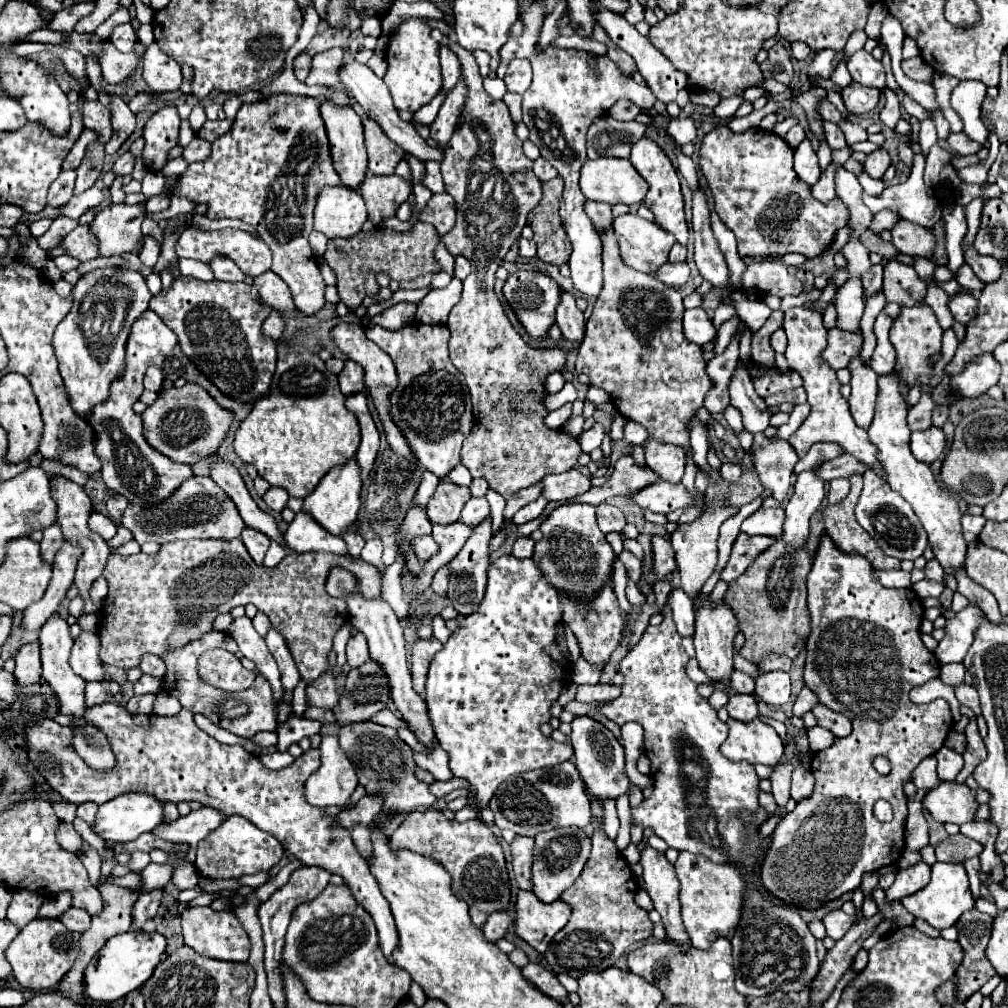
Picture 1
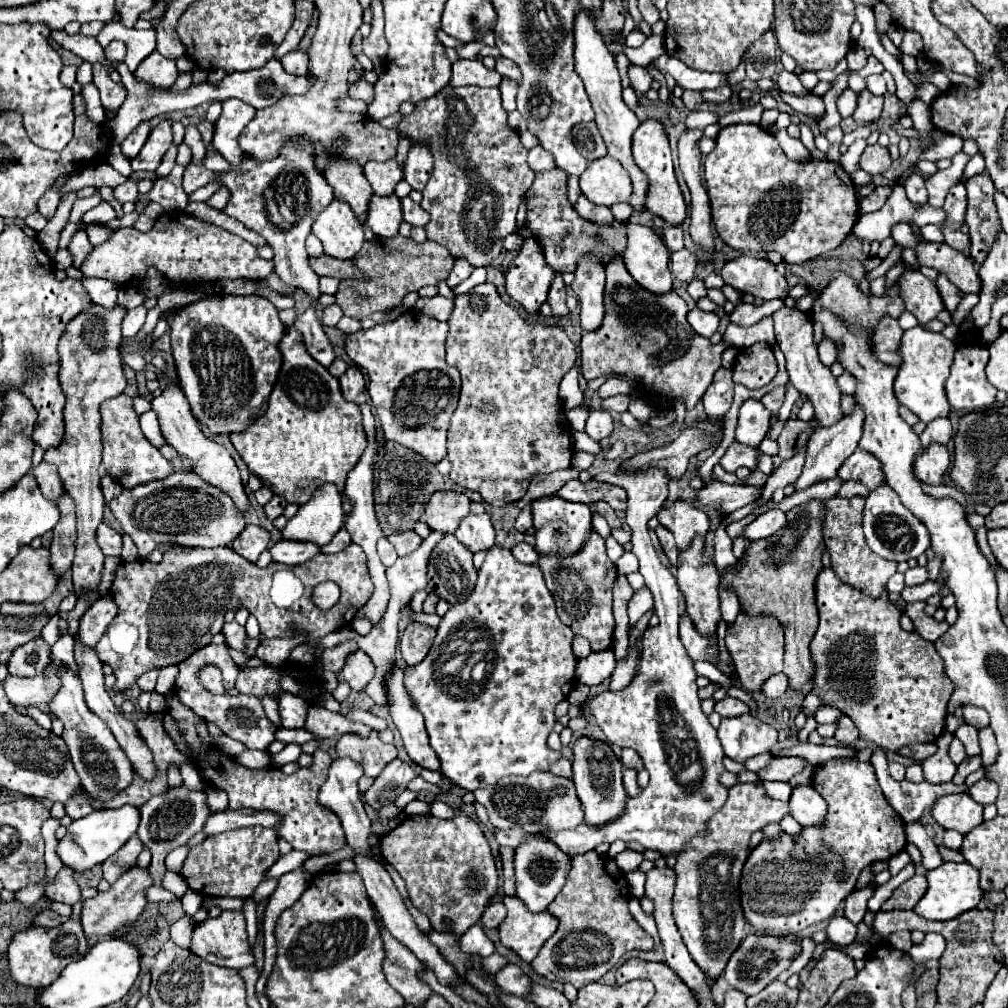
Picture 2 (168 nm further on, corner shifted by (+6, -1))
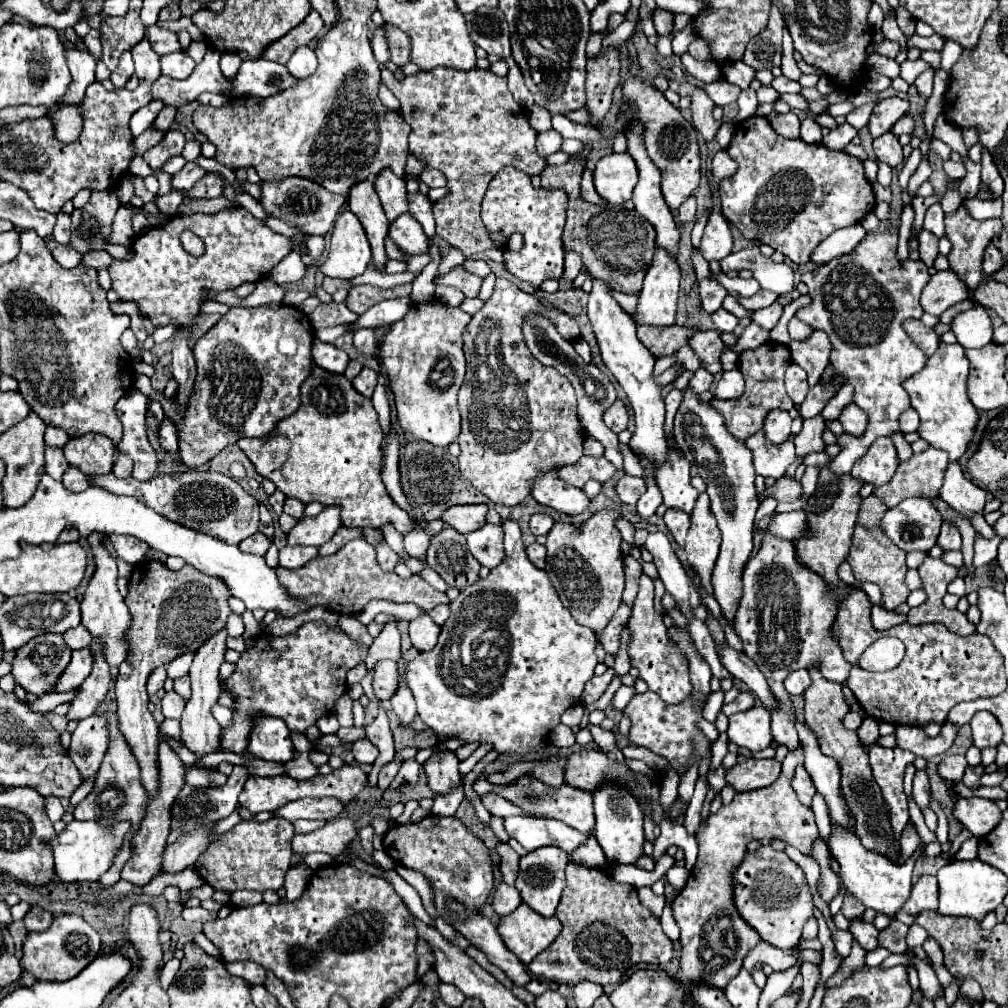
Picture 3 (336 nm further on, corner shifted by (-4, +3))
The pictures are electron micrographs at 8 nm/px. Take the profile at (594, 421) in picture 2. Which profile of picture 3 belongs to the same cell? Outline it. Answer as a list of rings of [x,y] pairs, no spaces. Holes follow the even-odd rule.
[[[620,398],[604,412],[604,422],[606,422],[606,426],[608,426],[612,432],[616,432],[616,434],[620,434],[622,430],[626,430],[628,410],[626,410],[626,406],[624,406],[624,402],[622,402]]]

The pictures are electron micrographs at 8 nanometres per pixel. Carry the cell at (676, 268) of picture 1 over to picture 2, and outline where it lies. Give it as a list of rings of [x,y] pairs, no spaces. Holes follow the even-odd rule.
[[[682,248],[678,252],[672,252],[670,270],[672,270],[674,278],[690,282],[694,278],[694,268],[696,268],[696,256],[692,252],[688,252],[686,248]]]

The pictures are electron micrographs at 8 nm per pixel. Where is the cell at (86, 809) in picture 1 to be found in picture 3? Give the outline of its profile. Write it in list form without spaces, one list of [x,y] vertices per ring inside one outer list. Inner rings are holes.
[[[96,714],[78,722],[78,728],[72,732],[72,744],[68,754],[84,778],[90,778],[90,774],[98,772],[108,742],[110,736],[104,716]]]

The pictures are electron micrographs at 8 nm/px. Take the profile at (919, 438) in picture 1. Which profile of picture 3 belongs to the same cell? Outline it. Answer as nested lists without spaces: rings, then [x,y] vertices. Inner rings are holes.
[[[950,462],[940,490],[940,498],[966,520],[970,520],[974,514],[984,514],[986,490],[964,478],[958,462]]]

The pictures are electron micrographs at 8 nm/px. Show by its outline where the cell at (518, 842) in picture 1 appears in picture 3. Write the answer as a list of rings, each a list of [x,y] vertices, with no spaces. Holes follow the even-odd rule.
[[[498,844],[496,852],[500,856],[500,872],[502,872],[502,880],[506,884],[514,884],[516,876],[518,876],[518,860],[520,856],[508,846],[508,844]]]

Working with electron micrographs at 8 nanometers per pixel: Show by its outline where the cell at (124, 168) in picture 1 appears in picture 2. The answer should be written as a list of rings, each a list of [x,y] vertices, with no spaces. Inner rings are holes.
[[[142,122],[142,124],[122,142],[122,154],[128,154],[128,158],[134,158],[134,156],[140,152],[140,148],[144,146],[148,134],[150,134],[150,124],[148,124],[148,122]]]

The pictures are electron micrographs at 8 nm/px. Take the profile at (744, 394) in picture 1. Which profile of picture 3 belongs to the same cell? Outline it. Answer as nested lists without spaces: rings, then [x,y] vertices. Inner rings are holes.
[[[772,410],[766,420],[764,420],[764,432],[768,440],[774,440],[774,444],[782,444],[788,440],[788,436],[792,434],[790,430],[792,418],[788,412],[784,410]]]

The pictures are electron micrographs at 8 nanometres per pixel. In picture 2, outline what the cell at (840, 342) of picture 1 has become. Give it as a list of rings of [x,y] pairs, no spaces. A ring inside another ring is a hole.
[[[884,316],[878,320],[876,328],[872,330],[870,336],[870,344],[872,344],[872,354],[890,366],[898,366],[900,364],[900,356],[896,354],[896,348],[900,344],[902,338],[902,328],[898,326],[896,318],[892,316]]]

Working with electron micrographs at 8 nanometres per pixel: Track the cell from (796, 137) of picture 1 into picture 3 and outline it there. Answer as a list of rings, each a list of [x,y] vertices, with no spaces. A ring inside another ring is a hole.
[[[806,118],[800,126],[800,138],[808,144],[820,144],[822,142],[822,128],[812,118]]]

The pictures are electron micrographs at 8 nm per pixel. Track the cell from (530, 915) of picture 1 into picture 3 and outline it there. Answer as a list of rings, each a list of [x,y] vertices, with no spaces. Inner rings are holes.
[[[520,904],[512,914],[500,916],[498,934],[506,948],[518,956],[522,964],[528,964],[534,956],[546,950],[560,934],[562,924],[556,916],[538,916],[530,906]]]

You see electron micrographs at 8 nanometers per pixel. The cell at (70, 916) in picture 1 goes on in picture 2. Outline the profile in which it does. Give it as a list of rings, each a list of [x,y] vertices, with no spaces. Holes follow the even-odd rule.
[[[42,910],[42,912],[36,914],[34,924],[40,924],[40,926],[46,926],[46,928],[52,928],[52,926],[60,926],[62,920],[60,920],[60,916],[58,916],[56,912],[52,912],[52,910]]]

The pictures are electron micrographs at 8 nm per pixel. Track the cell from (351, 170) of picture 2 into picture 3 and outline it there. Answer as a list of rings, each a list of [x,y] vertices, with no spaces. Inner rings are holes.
[[[360,182],[354,184],[354,188],[348,194],[348,206],[350,210],[358,216],[358,220],[362,222],[370,248],[372,248],[372,262],[374,266],[384,272],[386,268],[386,248],[384,248],[384,240],[388,236],[388,226],[390,222],[386,220],[378,194],[374,190],[372,182]]]

